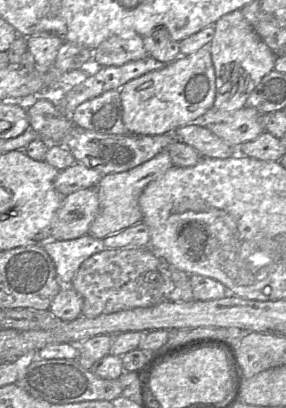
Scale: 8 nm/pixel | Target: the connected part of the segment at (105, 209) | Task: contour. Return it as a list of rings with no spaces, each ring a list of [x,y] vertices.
[[[162,150],[152,159],[137,167],[121,173],[105,174],[96,189],[99,197],[99,212],[92,222],[88,235],[103,240],[105,237],[116,234],[143,220],[143,214],[139,207],[139,197],[145,187],[157,180],[173,167],[168,151]]]

